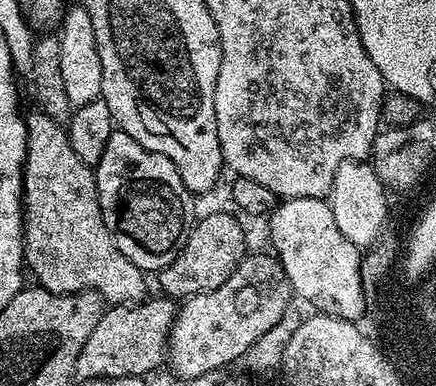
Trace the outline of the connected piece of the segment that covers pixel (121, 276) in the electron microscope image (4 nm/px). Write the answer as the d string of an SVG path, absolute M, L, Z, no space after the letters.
M33 112L33 115L30 113L25 119L25 127L27 128L27 152L25 153L25 173L21 179L23 217L25 219L25 266L28 273L30 270L37 277L34 278L36 285L56 294L79 294L83 290L93 290L109 304L134 304L145 301L147 298L147 293L145 293L146 275L138 266L131 264L131 260L127 260L127 256L123 256L123 252L119 252L107 224L103 224L103 216L97 199L97 180L94 171L87 164L83 164L83 160L79 160L79 156L75 156L75 148L71 148L71 140L66 127L51 116L40 112Z

